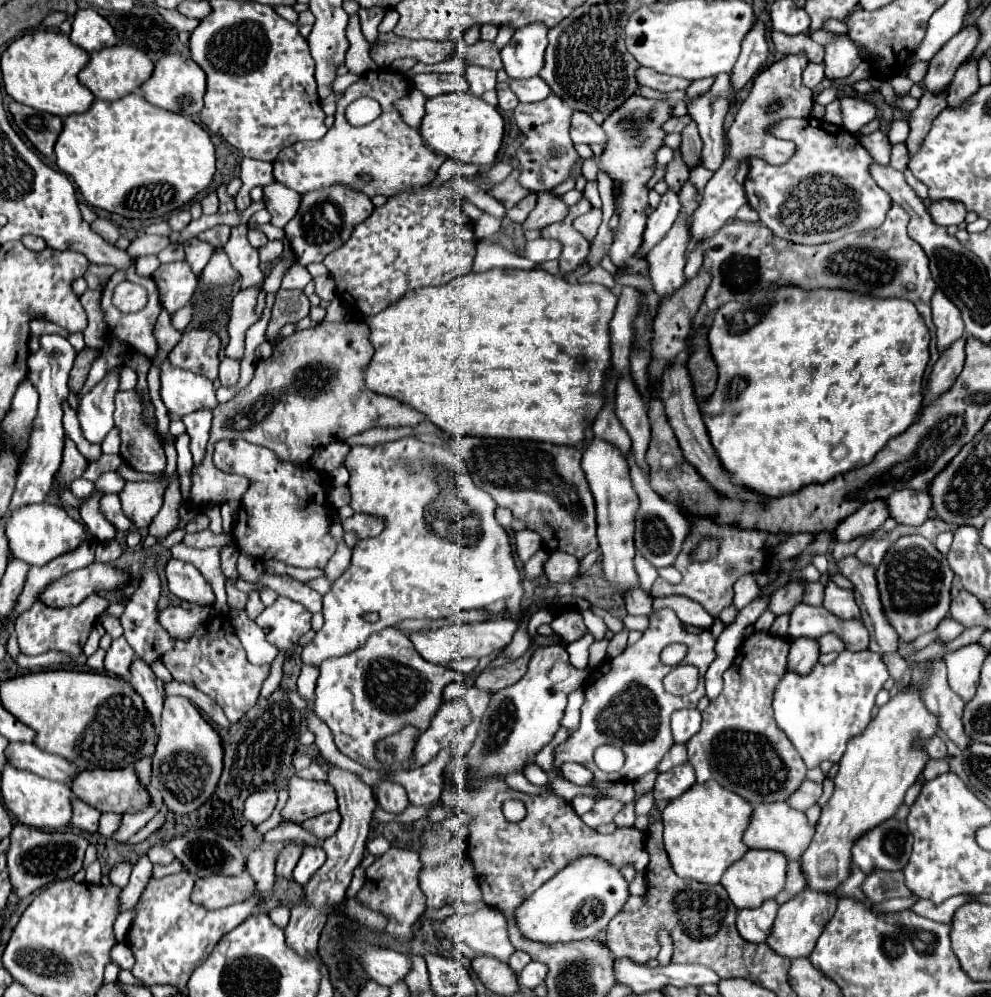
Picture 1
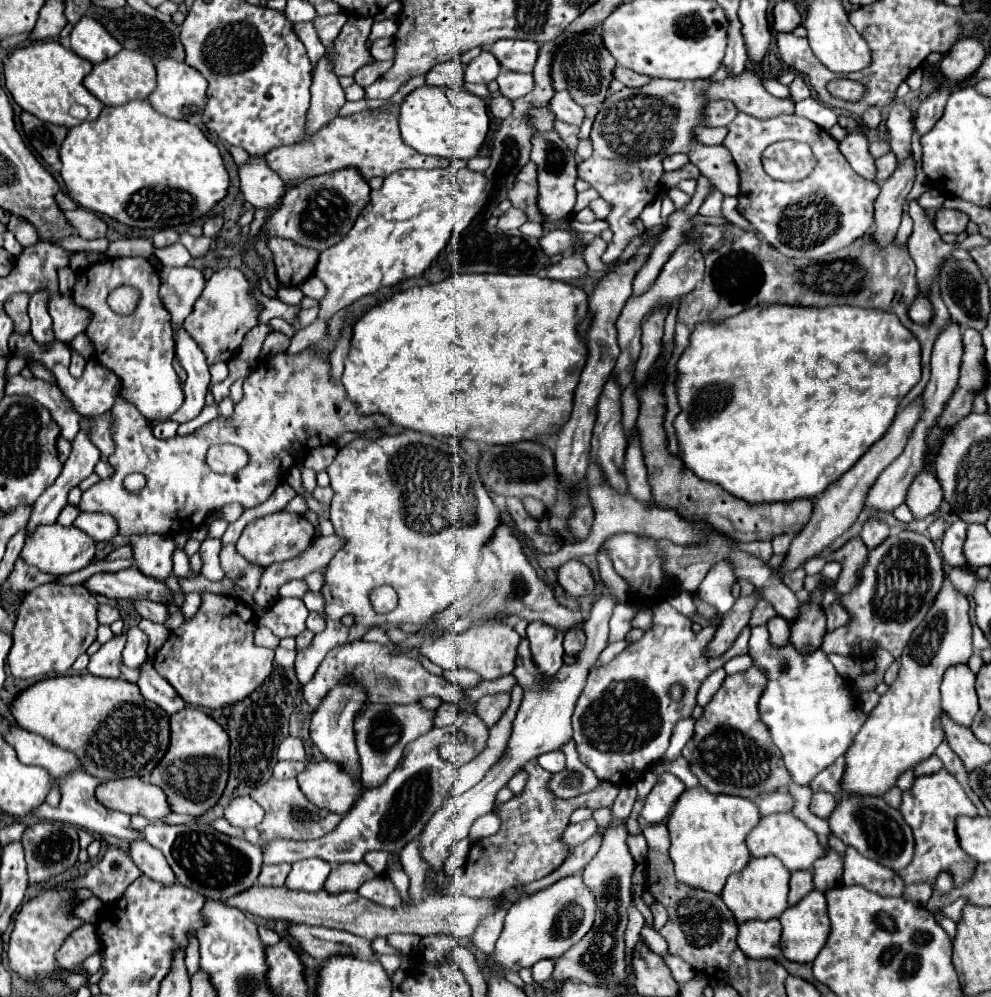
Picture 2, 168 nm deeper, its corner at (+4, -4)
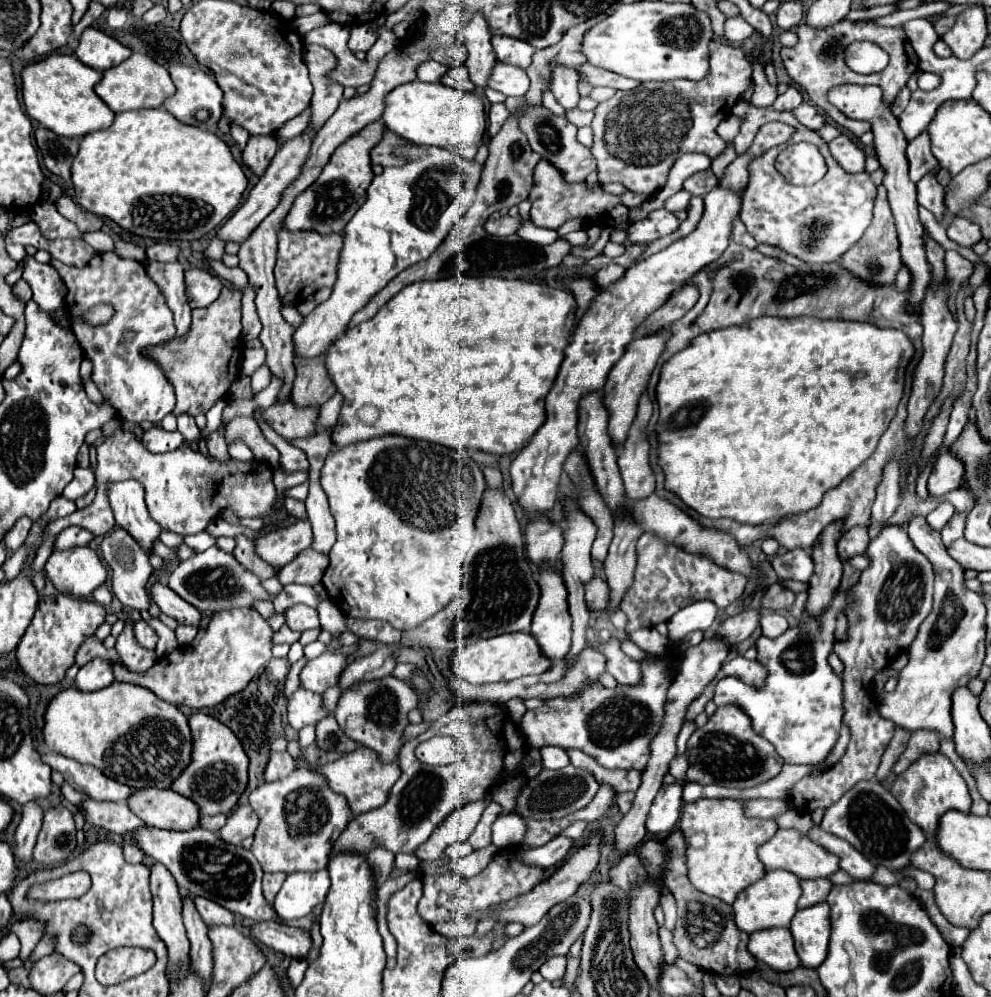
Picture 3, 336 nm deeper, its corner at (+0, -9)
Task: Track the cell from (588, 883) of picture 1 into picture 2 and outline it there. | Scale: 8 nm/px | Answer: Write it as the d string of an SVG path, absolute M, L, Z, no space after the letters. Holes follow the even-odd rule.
M568 876L560 882L532 894L524 896L508 908L504 930L496 942L488 964L484 966L484 978L504 976L506 970L518 972L520 968L532 968L542 958L558 958L570 946L584 938L592 928L596 916L594 894L586 888L580 876Z

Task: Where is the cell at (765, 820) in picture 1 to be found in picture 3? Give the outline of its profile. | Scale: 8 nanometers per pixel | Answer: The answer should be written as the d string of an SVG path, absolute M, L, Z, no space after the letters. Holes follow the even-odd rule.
M778 829L776 835L758 849L758 857L768 871L770 869L786 869L790 873L796 873L800 879L830 877L832 873L838 871L838 857L796 829Z

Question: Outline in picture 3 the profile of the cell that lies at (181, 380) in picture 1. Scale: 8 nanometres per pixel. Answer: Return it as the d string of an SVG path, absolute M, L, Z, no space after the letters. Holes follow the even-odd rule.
M98 253L86 267L68 267L56 259L52 265L68 287L68 313L74 317L72 331L80 341L86 357L92 359L92 379L104 399L118 411L118 417L128 423L158 423L174 409L176 395L170 379L160 365L146 353L148 347L166 345L174 339L176 329L172 313L158 285L146 273L146 267L134 259L122 259L116 253ZM98 303L110 303L114 317L104 327L88 327L78 317Z

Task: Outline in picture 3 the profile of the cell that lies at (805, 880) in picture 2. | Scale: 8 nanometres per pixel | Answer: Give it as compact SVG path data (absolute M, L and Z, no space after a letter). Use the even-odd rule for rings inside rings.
M810 879L810 881L800 881L802 887L802 897L798 901L798 909L812 907L816 903L826 901L832 885L828 879Z

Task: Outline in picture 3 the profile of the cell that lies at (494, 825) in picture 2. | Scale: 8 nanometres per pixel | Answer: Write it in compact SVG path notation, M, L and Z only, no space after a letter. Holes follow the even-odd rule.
M512 813L500 815L492 825L492 843L498 849L514 847L514 845L518 845L522 841L524 831L526 831L526 825L524 825L522 817L512 815Z

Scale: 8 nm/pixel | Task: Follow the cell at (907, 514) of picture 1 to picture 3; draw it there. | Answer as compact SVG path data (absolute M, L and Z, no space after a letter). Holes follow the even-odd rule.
M950 453L938 455L934 469L928 479L928 493L930 497L942 497L962 485L962 461L950 457Z

